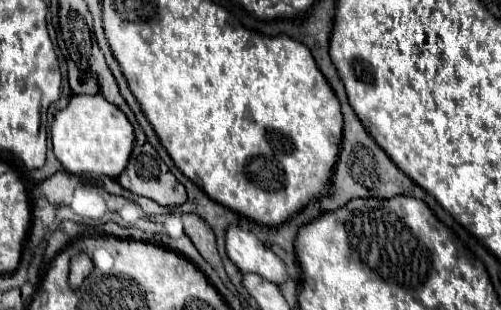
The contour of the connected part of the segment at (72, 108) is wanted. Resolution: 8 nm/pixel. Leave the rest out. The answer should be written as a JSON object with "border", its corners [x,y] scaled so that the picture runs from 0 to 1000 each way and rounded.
{"border":[[[144,310],[136,342],[116,355],[100,413],[108,497],[140,561],[196,561],[236,574],[248,555],[263,477],[267,413],[251,368],[208,310]]]}

